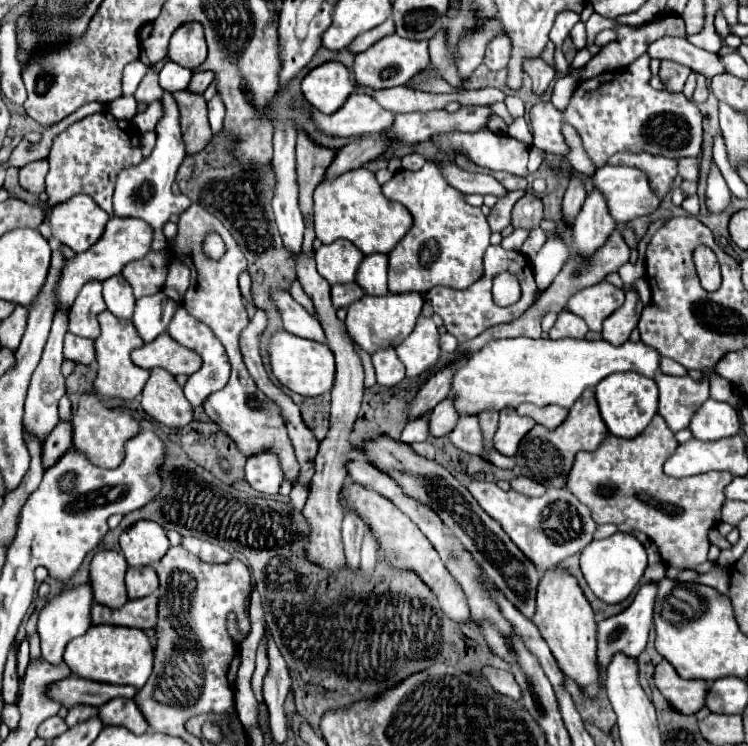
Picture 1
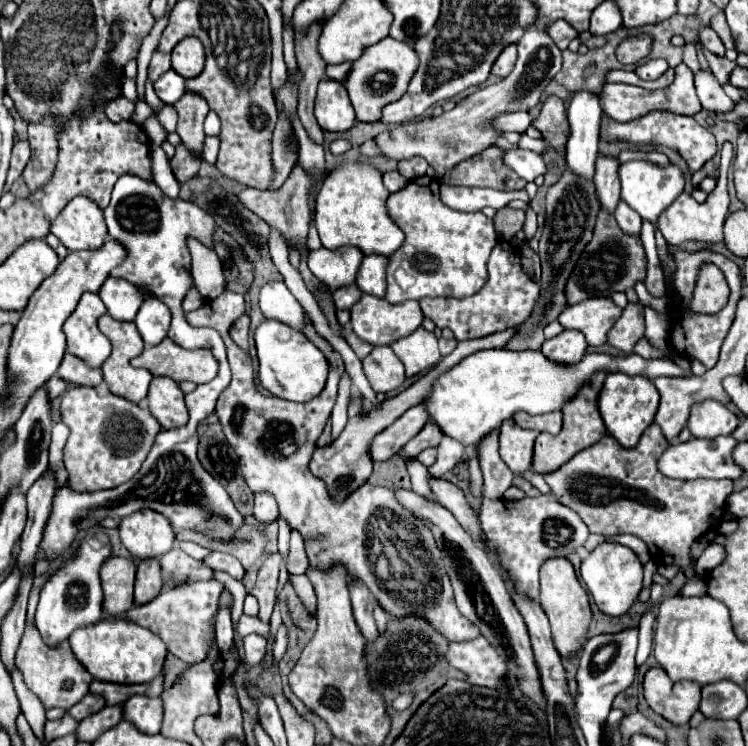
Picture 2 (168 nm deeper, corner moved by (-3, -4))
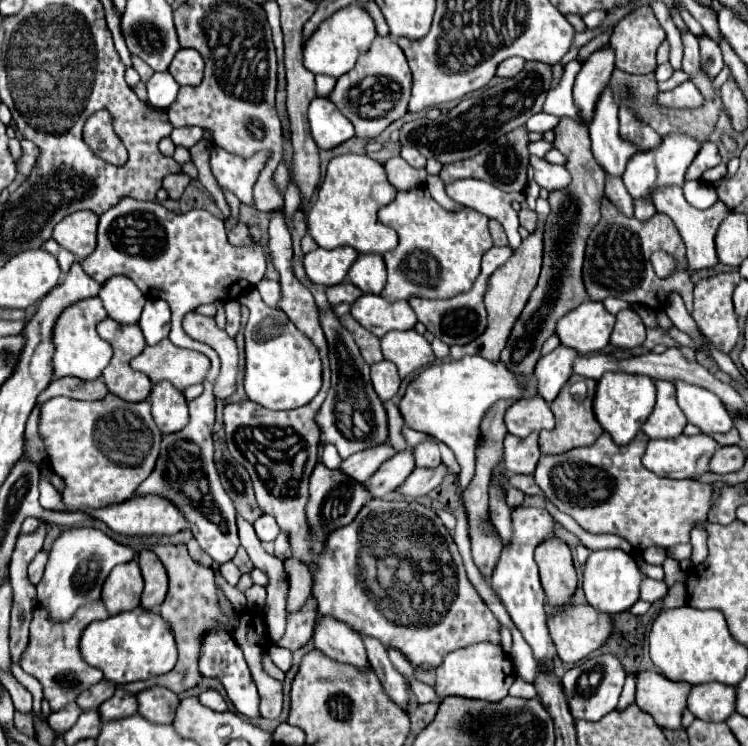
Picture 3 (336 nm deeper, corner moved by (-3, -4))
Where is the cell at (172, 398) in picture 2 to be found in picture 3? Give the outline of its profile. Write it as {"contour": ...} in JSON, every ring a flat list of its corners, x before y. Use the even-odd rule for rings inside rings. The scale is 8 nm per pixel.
{"contour":[[167,380,157,382,149,394,153,420,163,434,173,434,185,428,189,420,187,400,181,390,177,390]]}

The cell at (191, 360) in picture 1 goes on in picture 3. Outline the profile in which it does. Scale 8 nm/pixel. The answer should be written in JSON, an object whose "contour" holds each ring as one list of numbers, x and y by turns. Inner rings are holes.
{"contour":[[165,338,155,346,145,346,145,350,131,360,131,368,147,374,153,384,169,380,175,388,185,390,203,380,209,360,199,352,177,348]]}

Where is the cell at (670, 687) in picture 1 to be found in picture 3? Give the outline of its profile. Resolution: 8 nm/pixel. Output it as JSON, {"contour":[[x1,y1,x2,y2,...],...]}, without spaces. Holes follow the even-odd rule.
{"contour":[[637,672,635,704,667,730,681,728,681,712,687,706,689,684,675,684,659,672]]}

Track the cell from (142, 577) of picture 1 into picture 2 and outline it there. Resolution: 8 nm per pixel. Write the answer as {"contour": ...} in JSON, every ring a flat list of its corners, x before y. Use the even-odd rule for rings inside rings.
{"contour":[[141,560,135,576,135,604,147,604,163,590,159,560]]}

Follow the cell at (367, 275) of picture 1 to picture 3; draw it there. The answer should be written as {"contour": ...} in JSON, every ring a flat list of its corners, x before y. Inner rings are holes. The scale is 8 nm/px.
{"contour":[[359,254,347,272,349,282,353,282,365,294,381,294,387,282,387,270,383,256,379,254]]}

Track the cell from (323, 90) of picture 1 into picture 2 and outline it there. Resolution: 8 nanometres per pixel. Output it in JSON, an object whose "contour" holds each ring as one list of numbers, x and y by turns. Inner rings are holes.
{"contour":[[323,78,315,98,315,118,323,130,345,132,355,124,353,104,343,82]]}

